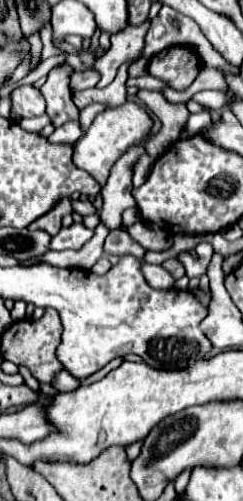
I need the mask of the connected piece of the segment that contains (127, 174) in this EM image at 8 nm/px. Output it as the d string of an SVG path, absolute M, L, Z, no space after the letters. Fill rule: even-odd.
M144 144L130 148L110 170L106 186L102 188L102 210L100 222L108 230L116 230L122 226L122 212L126 208L134 208L136 202L132 198L132 164L144 154Z

